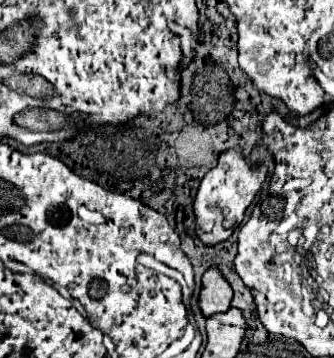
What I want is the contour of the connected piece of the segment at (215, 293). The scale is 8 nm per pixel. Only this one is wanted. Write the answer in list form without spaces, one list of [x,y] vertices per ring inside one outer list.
[[[210,268],[208,272],[204,272],[202,290],[200,290],[198,300],[200,300],[198,306],[200,306],[200,312],[204,314],[204,318],[226,312],[230,308],[232,288],[220,276],[220,272],[216,272],[216,268]]]

